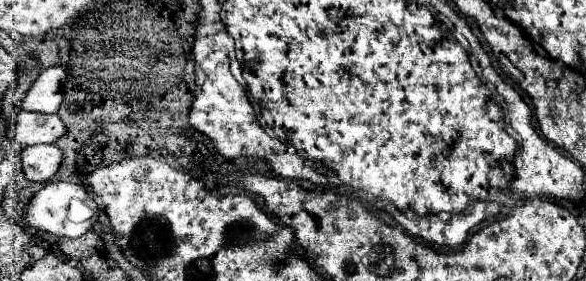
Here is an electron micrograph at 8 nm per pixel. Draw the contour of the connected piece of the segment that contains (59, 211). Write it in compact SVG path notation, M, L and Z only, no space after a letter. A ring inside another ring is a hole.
M63 181L47 183L25 205L23 219L29 227L53 233L57 237L79 237L79 235L87 233L97 219L93 217L93 219L85 219L81 223L69 221L69 205L75 197L95 209L93 199L85 193L85 189L81 185L63 183Z

